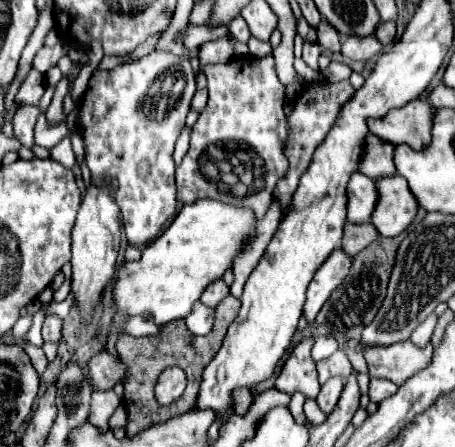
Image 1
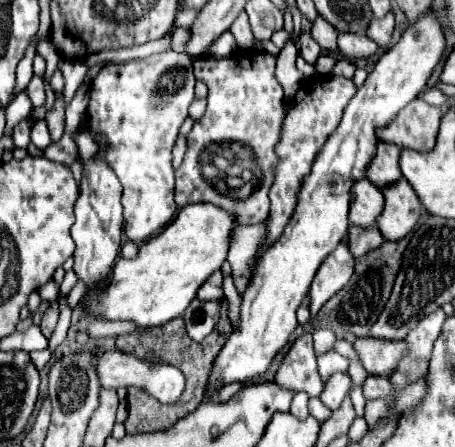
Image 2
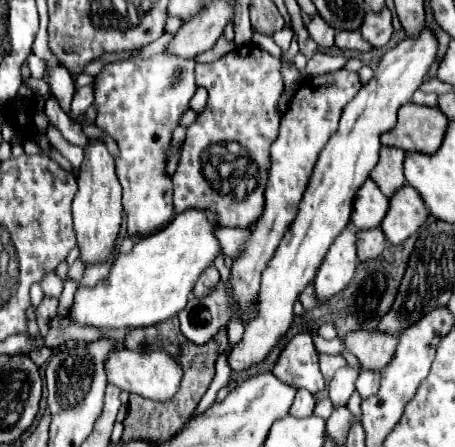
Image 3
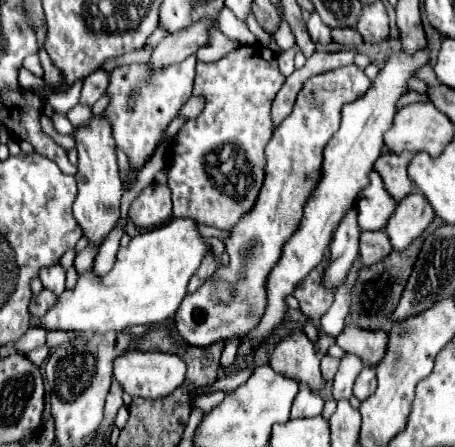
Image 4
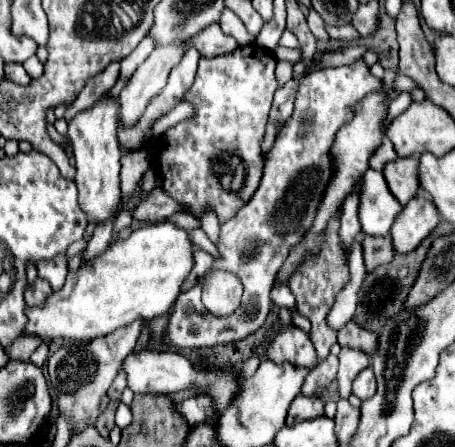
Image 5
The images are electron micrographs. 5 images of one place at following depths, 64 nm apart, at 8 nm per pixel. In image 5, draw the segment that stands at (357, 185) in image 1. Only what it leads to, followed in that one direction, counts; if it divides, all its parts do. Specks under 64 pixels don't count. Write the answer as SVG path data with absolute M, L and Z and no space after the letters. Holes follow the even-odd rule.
M366 170L362 178L362 200L360 200L360 224L362 232L370 236L388 236L402 206L388 190L382 172Z

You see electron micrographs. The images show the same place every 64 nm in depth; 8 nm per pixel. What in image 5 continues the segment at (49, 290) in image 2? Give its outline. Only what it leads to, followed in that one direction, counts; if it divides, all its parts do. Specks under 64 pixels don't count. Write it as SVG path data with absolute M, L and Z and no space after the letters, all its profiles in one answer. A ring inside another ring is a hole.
M66 252L64 254L58 254L50 260L40 260L36 262L36 268L38 268L38 274L48 278L50 284L52 284L52 290L60 290L64 280L66 280L66 274L68 274L68 258L66 258Z

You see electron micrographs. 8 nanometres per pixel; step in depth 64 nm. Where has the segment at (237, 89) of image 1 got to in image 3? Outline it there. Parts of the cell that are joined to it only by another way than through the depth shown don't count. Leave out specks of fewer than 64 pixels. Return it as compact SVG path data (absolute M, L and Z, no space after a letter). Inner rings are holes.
M244 44L212 64L196 64L196 86L204 86L208 90L208 104L204 112L196 118L196 122L186 128L178 168L172 174L174 212L182 214L190 208L196 208L202 210L206 218L218 226L248 228L254 220L258 220L264 206L264 184L268 180L268 148L272 146L272 140L276 138L276 128L280 124L280 114L276 110L276 102L284 90L280 58L274 58L256 44ZM240 182L246 184L244 192L238 190Z

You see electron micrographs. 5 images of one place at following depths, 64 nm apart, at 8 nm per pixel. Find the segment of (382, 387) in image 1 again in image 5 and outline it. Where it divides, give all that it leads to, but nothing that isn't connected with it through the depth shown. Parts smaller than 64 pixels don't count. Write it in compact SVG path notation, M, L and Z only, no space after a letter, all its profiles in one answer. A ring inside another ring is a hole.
M366 368L364 372L360 372L360 376L356 376L352 392L354 392L360 400L372 398L372 396L376 394L376 380L374 380L372 368Z

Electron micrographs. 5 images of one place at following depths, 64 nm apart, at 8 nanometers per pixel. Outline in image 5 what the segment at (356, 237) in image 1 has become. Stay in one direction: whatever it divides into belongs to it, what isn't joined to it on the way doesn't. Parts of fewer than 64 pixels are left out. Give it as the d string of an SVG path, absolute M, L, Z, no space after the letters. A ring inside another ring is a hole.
M364 236L364 260L368 272L376 270L382 264L388 264L394 254L396 252L390 236Z

